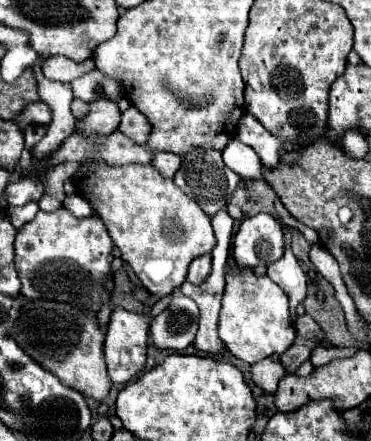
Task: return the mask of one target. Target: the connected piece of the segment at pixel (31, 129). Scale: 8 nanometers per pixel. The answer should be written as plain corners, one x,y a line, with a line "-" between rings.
27,125
25,131
23,131
23,135
25,135
25,149
31,151
41,141
41,137
45,135
45,131
47,129
43,125

